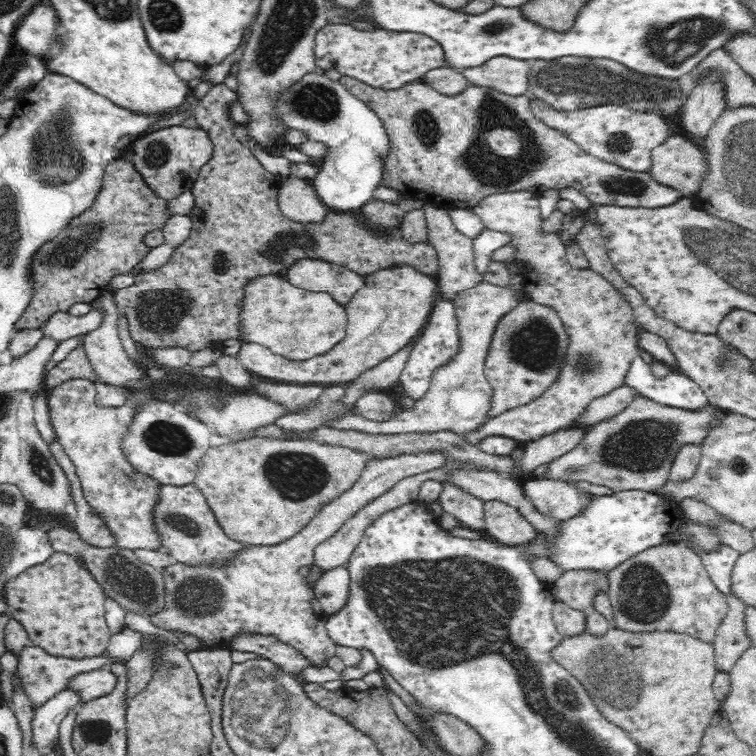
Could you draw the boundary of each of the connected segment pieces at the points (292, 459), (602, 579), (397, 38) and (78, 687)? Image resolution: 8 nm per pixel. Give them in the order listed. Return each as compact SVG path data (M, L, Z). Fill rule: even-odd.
M252 437L244 440L231 441L228 444L223 444L218 447L210 447L208 452L202 456L198 463L196 476L193 484L202 491L209 508L216 516L216 520L224 532L232 540L244 543L245 545L254 546L274 546L282 541L288 540L291 536L298 534L311 520L320 512L326 505L332 502L334 498L338 498L343 492L346 492L360 476L360 472L367 465L367 462L372 459L378 459L374 456L369 456L365 452L356 452L345 446L332 446L331 444L318 444L313 438L260 438Z
M580 568L564 571L550 591L555 601L563 602L576 610L590 612L594 610L594 595L598 591L606 593L607 588L606 571Z
M328 24L318 30L314 41L315 65L322 70L337 70L341 76L355 78L374 88L394 90L410 81L420 81L421 78L434 68L448 67L442 45L433 38L419 32L392 32L383 28L363 31L346 24Z
M104 668L76 674L68 682L66 689L74 689L80 693L81 704L78 706L80 708L89 700L110 694L116 684L118 684L118 677L110 669Z

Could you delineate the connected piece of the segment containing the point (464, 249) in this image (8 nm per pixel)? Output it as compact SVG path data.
M426 202L422 209L429 227L429 243L435 248L438 254L438 265L440 265L440 270L438 270L438 275L436 275L437 285L439 286L436 295L453 302L460 292L475 288L479 284L478 282L483 280L483 273L477 272L475 266L473 240L464 237L454 227L448 211L442 206Z

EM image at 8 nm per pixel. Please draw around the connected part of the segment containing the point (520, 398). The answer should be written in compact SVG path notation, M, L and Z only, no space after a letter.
M525 299L498 322L488 355L485 377L494 393L490 418L540 398L554 384L568 356L568 333L552 307Z

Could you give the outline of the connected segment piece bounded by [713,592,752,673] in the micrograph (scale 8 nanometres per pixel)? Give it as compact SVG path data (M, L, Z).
M732 592L727 595L727 604L729 609L715 631L713 647L716 670L728 673L740 655L752 647L752 641L744 625L746 604Z

